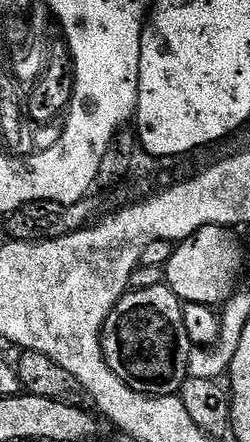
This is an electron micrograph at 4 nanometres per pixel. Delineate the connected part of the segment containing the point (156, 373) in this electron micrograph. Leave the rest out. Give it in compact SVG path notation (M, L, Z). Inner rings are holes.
M167 284L142 288L125 294L104 321L104 330L100 333L100 339L106 364L110 364L110 368L114 368L114 372L118 375L118 380L122 380L134 392L161 398L167 394L179 395L180 389L184 387L184 381L190 376L188 358L194 349L194 344L188 339L186 332L184 307L185 303L181 302L179 296Z

